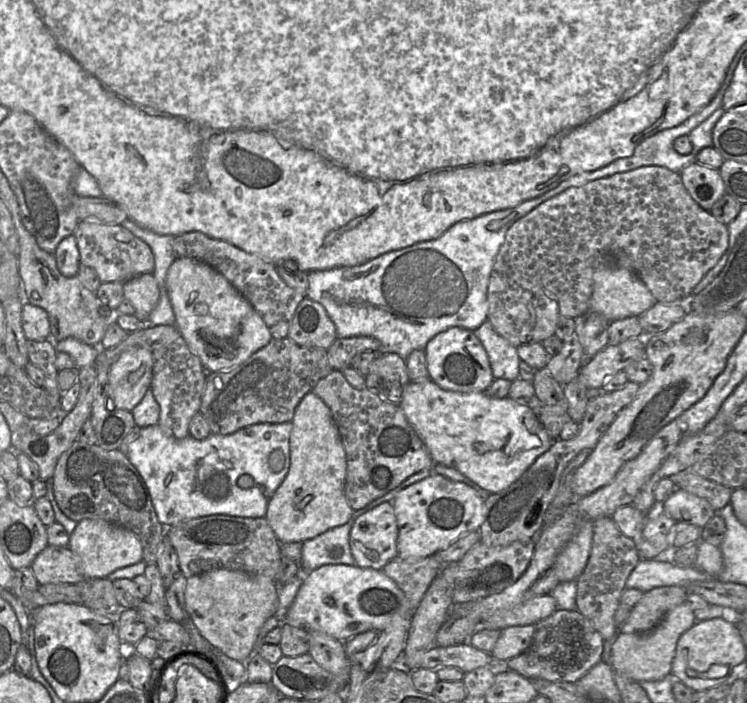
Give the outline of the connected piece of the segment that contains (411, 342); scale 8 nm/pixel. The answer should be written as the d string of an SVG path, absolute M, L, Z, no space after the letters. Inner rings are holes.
M719 90L711 102L697 113L676 127L659 131L641 141L632 155L619 158L594 171L579 173L559 183L548 192L526 200L516 207L483 214L473 219L460 221L451 226L440 237L416 243L412 246L384 253L364 264L352 267L336 267L323 270L307 271L309 286L306 297L319 302L327 311L337 331L337 337L370 336L381 343L379 353L396 353L404 359L414 350L424 350L427 343L440 332L452 327L462 327L474 332L484 346L495 379L507 379L511 382L519 379L520 358L508 340L500 336L488 319L489 303L487 297L489 279L496 255L502 246L508 229L520 218L531 212L541 203L562 192L580 187L594 180L606 178L617 173L640 167L659 166L679 173L689 164L696 162L697 153L706 147L712 147L712 131L717 121L728 110L721 109L725 90ZM688 135L693 145L690 154L681 155L673 148L674 140Z

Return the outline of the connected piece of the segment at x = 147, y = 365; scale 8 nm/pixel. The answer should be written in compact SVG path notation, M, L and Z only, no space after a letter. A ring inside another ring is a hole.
M131 348L123 352L108 374L110 398L120 410L132 411L151 386L153 352Z

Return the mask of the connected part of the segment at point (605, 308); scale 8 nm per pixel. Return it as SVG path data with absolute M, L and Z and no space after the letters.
M600 262L593 273L593 291L589 312L602 314L609 322L628 317L639 317L657 303L643 281L631 270Z

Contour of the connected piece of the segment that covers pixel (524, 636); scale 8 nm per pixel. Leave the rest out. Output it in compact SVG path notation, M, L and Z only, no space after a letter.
M535 625L511 626L500 631L500 636L490 652L497 662L506 662L526 651L535 632Z

